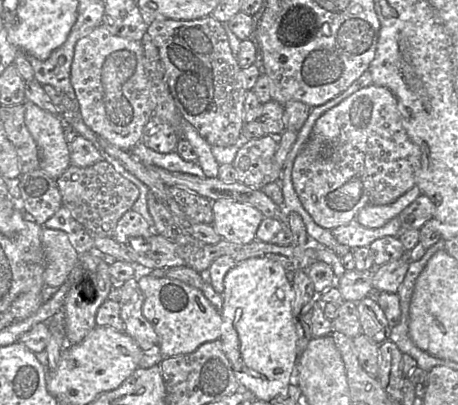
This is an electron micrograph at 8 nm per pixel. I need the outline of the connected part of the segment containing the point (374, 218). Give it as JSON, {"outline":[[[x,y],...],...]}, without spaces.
{"outline":[[[415,185],[391,204],[362,208],[356,220],[366,228],[380,228],[398,216],[421,194],[420,188]]]}

